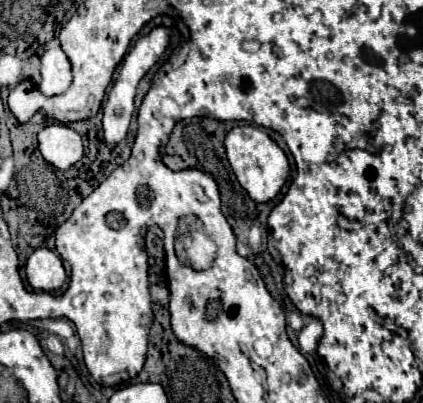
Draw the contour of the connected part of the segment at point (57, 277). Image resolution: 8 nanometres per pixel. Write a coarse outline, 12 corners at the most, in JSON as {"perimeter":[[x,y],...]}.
{"perimeter":[[47,247],[31,253],[25,271],[37,291],[67,279],[61,257]]}

